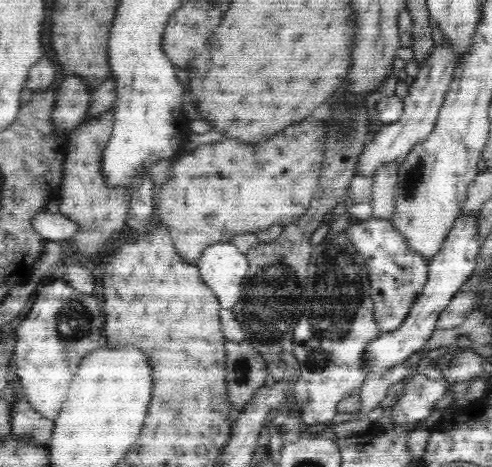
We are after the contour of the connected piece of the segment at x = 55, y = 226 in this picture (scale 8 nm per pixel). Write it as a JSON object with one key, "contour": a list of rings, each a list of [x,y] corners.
{"contour":[[[39,210],[33,214],[33,227],[35,231],[47,240],[67,240],[77,232],[77,223],[69,220],[59,213],[51,213],[47,210]]]}

